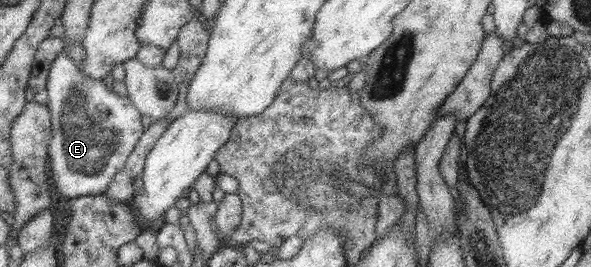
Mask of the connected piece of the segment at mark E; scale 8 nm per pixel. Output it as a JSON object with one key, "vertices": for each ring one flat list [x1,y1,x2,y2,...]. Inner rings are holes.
{"vertices":[[61,52,54,57,46,76,46,102,50,112,50,141,48,144,48,159,50,160,50,179,55,186,55,192,65,198,77,198,87,195,103,195,110,180,117,171,124,167,125,161,134,144,137,144,141,133,141,114,126,96,118,96,111,88,107,88,103,79,90,79,77,65,75,60]]}

